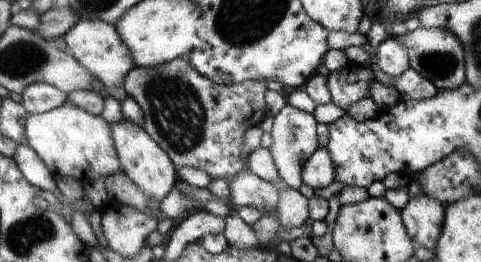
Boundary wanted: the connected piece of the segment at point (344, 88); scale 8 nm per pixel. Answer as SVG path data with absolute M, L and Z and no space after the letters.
M349 61L343 69L329 74L328 88L332 103L348 113L353 103L359 103L365 97L372 98L371 85L376 81L371 68Z

